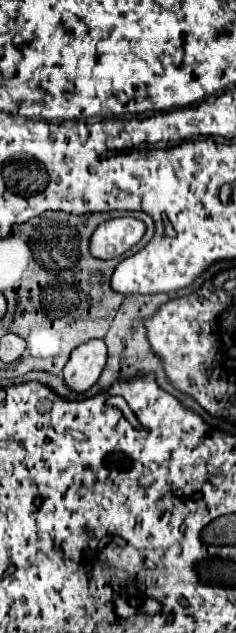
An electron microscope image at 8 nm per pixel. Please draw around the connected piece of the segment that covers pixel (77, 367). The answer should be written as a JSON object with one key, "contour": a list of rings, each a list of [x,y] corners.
{"contour":[[[90,339],[88,343],[76,347],[76,351],[72,351],[70,361],[64,367],[66,385],[78,393],[90,389],[98,381],[106,365],[106,357],[108,347],[104,339]]]}

